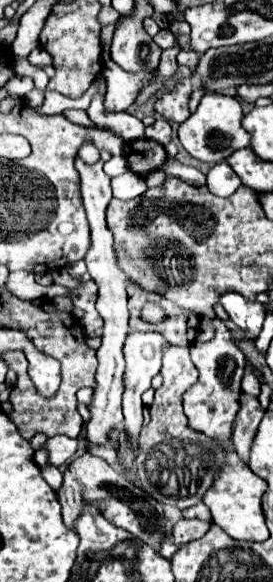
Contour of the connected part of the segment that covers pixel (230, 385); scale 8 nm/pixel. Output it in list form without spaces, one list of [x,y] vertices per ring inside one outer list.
[[[211,319],[217,333],[211,343],[191,345],[191,359],[199,371],[197,383],[183,395],[183,411],[189,419],[189,427],[211,439],[215,439],[225,451],[231,447],[231,431],[235,415],[239,411],[241,381],[245,375],[245,355],[231,341],[231,331],[223,325],[221,319]]]

